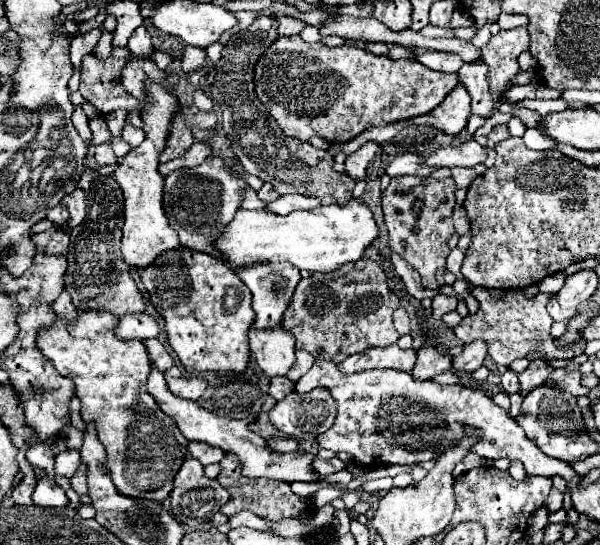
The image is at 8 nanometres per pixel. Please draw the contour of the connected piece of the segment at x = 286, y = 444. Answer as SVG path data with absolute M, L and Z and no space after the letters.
M274 436L274 438L268 438L268 448L278 452L278 454L286 454L286 452L294 452L298 450L300 442L296 440L290 440L290 438L280 438L280 436Z

